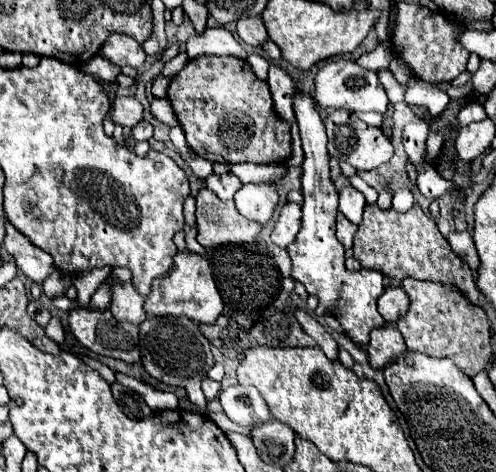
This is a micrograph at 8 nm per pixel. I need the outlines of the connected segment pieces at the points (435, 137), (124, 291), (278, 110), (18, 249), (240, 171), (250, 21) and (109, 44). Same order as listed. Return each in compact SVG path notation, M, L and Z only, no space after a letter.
M439 132L439 134L429 134L429 138L427 138L427 160L433 164L433 160L439 156L439 150L441 150L441 146L443 146L443 132Z
M117 282L111 288L111 314L121 322L139 324L145 320L143 296L129 282Z
M269 66L269 80L267 80L273 96L273 110L279 120L293 124L293 94L297 92L295 82L289 78L287 72L283 72L277 66Z
M9 222L5 224L5 230L7 232L5 232L3 248L15 258L17 266L35 284L41 284L49 274L55 272L55 264L49 254L45 254L41 248L33 246L29 240L25 240L25 236L21 236L21 232L17 232Z
M231 164L229 166L231 172L235 176L241 178L241 182L245 180L281 180L287 172L287 168L283 164Z
M257 16L241 18L237 22L237 34L249 46L261 46L267 40L267 32L265 32L265 26L263 26L263 20L257 18Z
M125 34L109 36L101 46L101 56L105 56L117 66L133 66L133 68L141 68L147 58L141 44Z

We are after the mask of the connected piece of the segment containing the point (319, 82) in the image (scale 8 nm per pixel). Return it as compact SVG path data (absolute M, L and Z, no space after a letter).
M333 60L317 70L315 76L315 100L317 104L327 110L327 108L345 108L351 112L381 112L385 114L387 110L387 94L377 78L375 72L361 68L355 60Z

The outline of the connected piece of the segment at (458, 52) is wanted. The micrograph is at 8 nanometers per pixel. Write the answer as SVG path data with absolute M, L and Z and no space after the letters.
M399 2L397 18L393 26L393 38L391 38L395 56L403 60L415 72L415 76L425 82L431 82L431 84L451 82L465 70L469 60L469 52L465 52L465 48L457 44L459 30L461 30L459 24L451 18L445 18L445 14L441 12L431 12L429 8L419 4Z

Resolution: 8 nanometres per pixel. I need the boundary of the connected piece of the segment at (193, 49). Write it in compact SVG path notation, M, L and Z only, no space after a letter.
M223 26L207 28L205 34L194 34L186 42L186 52L189 59L203 55L235 56L235 58L247 56L241 44Z

